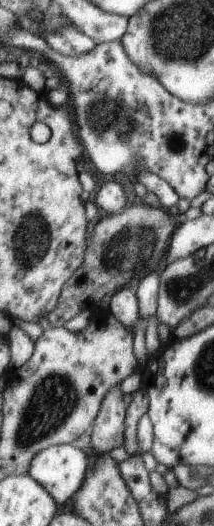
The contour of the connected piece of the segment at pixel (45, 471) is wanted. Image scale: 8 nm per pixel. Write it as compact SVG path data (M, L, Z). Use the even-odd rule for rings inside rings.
M78 444L53 445L31 460L27 475L39 482L57 504L71 502L83 486L89 460Z

